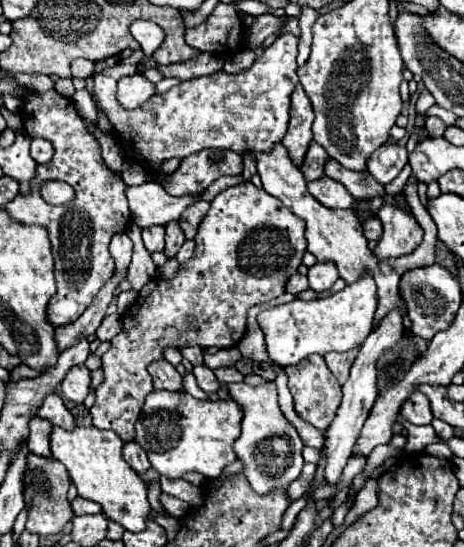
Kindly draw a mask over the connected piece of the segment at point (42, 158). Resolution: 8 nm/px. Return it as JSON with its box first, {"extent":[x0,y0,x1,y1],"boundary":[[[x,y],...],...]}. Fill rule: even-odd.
{"extent":[30,138,54,164],"boundary":[[[32,138],[30,154],[37,164],[45,164],[52,159],[54,149],[49,141],[43,138]]]}

